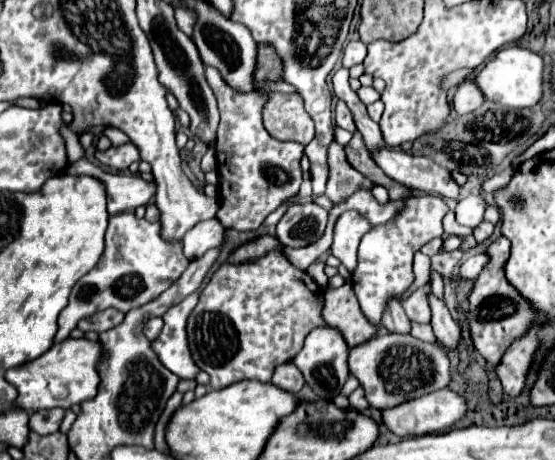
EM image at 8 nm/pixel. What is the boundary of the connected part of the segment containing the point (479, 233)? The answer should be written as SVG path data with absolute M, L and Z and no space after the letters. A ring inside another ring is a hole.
M484 220L482 224L478 224L478 226L474 228L474 238L476 238L478 242L484 242L486 238L490 238L492 232L494 232L494 224L490 224L488 220Z

